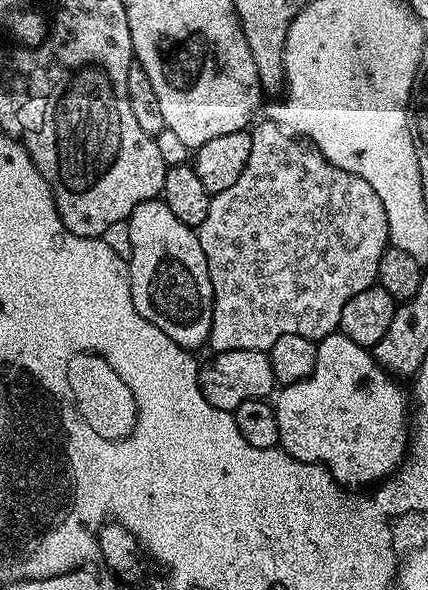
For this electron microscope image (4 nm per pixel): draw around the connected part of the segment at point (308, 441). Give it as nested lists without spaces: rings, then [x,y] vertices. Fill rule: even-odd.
[[[339,333],[326,336],[316,343],[316,367],[310,377],[281,386],[280,396],[279,391],[275,396],[279,446],[300,463],[323,463],[341,488],[356,489],[352,487],[359,483],[379,484],[396,474],[410,446],[410,399],[396,383],[399,382],[377,363],[369,348]]]

